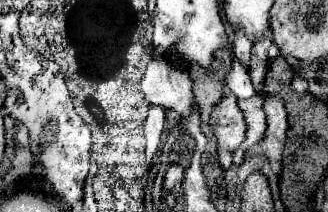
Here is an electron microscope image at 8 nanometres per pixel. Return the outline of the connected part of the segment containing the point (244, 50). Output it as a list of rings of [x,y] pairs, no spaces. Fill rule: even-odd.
[[[234,31],[234,55],[236,59],[248,69],[250,67],[250,49],[252,49],[252,43],[246,39],[244,31]]]

